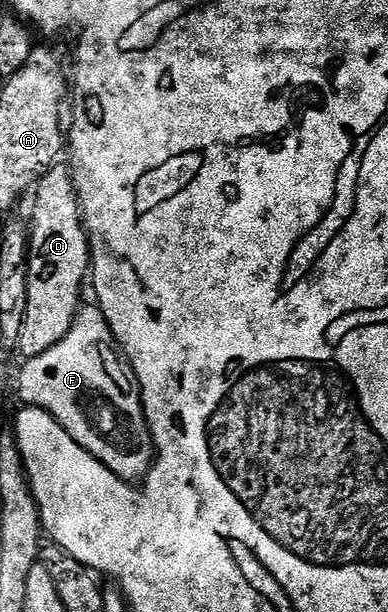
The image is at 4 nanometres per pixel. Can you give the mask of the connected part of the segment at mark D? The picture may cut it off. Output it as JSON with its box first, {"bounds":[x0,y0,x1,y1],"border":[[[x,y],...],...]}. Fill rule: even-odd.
{"bounds":[18,162,89,356],"border":[[[60,162],[40,177],[34,189],[32,238],[28,241],[28,305],[18,345],[21,353],[37,356],[66,338],[76,319],[76,309],[82,304],[80,287],[85,287],[89,276],[88,232],[80,216],[69,165]]]}

